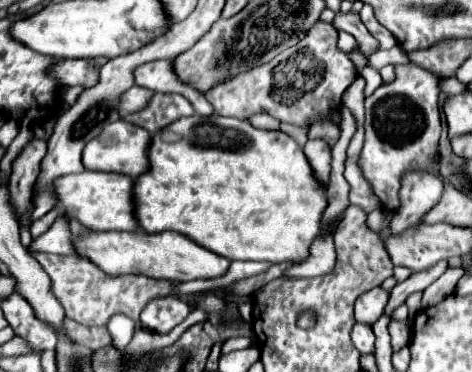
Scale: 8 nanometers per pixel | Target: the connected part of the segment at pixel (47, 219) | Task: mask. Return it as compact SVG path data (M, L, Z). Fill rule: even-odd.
M52 208L48 214L44 214L40 220L36 220L36 222L30 226L32 238L38 238L42 232L46 232L46 230L52 226L52 222L56 220L56 216L58 216L58 208Z

